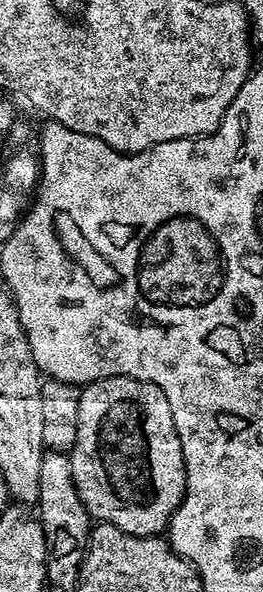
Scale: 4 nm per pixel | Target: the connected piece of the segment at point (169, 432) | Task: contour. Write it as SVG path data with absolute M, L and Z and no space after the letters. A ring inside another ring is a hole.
M109 376L103 380L93 380L92 383L85 385L80 391L80 426L76 430L76 442L68 455L70 465L72 466L72 482L76 482L76 490L80 494L80 502L84 502L87 514L95 521L111 524L133 536L157 536L165 533L170 527L170 520L174 516L174 511L182 505L182 499L186 497L186 467L184 466L184 454L180 446L180 438L176 434L176 422L172 422L172 406L168 406L168 398L164 398L164 390L160 390L155 384L150 384L147 380L137 380L136 378L128 378L127 376Z

